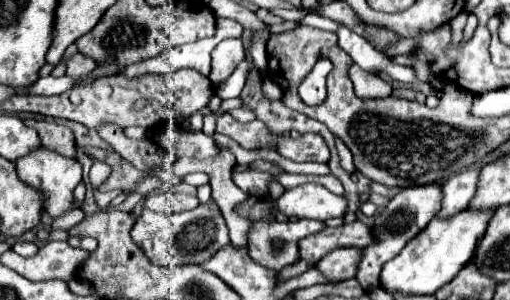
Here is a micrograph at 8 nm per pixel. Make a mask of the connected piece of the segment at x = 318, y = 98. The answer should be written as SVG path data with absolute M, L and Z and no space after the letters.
M319 59L315 67L309 71L309 75L299 85L299 97L305 105L321 105L325 101L327 89L325 89L325 77L333 69L333 65L327 59Z

